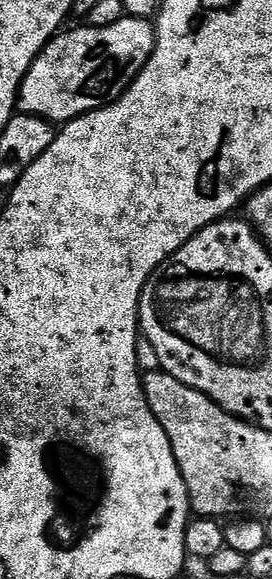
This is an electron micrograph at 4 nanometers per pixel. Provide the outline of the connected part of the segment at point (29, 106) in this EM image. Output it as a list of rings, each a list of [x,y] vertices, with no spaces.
[[[126,16],[115,26],[82,26],[62,31],[38,54],[31,70],[27,70],[17,95],[18,109],[26,116],[68,122],[84,112],[112,104],[147,66],[156,41],[156,27],[140,16]]]

